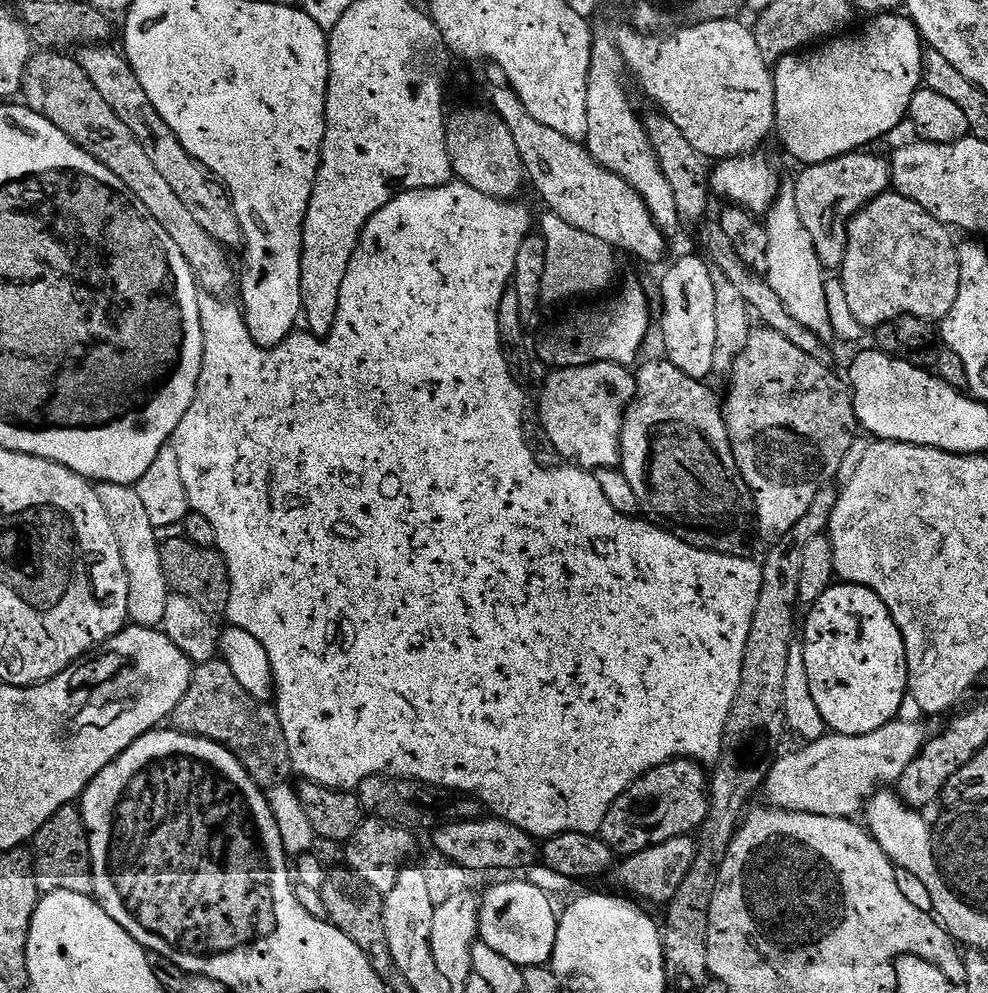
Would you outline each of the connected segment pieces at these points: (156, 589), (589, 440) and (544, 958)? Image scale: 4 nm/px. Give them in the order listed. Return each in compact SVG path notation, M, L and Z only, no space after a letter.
M97 483L95 489L110 518L110 526L114 526L114 538L118 538L118 546L122 550L122 566L126 566L126 582L130 586L129 621L141 628L160 628L166 618L166 602L170 589L162 570L162 540L161 537L156 537L159 536L158 529L154 522L150 522L133 485Z
M595 360L593 364L577 368L557 368L547 373L544 389L540 392L539 427L549 436L569 465L585 470L614 468L620 462L620 435L624 425L624 412L636 396L636 377L623 364Z
M508 878L505 884L496 884L488 893L483 893L480 902L480 935L479 939L486 945L498 950L502 958L510 958L520 968L539 968L547 965L554 954L556 941L557 909L552 909L552 900L536 884L527 884L524 880Z

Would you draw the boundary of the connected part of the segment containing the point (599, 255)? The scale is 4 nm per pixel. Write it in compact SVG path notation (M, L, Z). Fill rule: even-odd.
M551 214L539 217L538 232L546 242L546 266L542 270L541 301L547 304L560 304L563 300L572 300L575 296L592 296L595 292L604 292L616 276L617 253L602 238L586 234L562 222L562 218Z

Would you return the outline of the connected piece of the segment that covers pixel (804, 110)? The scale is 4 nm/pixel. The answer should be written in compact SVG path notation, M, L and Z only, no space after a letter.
M876 14L871 17L872 20L857 36L848 36L849 34L840 34L827 42L821 43L815 50L801 50L791 56L783 56L782 59L775 61L772 81L774 82L774 106L776 107L776 127L774 129L775 139L780 139L784 143L784 148L796 160L801 160L801 165L821 164L830 162L839 156L845 156L851 152L858 152L867 149L868 144L875 140L883 141L898 126L898 122L906 119L910 110L910 102L914 94L922 86L924 79L924 54L926 45L916 28L916 23L904 14Z

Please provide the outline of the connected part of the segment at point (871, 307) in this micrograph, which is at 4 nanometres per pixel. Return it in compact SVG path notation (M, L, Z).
M895 190L883 192L881 196L874 198L848 223L846 256L839 266L838 279L846 290L846 298L850 310L854 313L854 318L858 318L858 322L865 330L873 330L879 324L896 321L899 316L917 316L918 318L939 322L943 320L946 314L950 314L950 310L954 310L954 298L958 298L958 286L960 285L960 263L958 262L958 240L955 240L951 235L955 236L947 224L938 222L938 218L926 214L926 210L922 210L922 206L918 206L918 202L910 202L910 198L898 194Z

